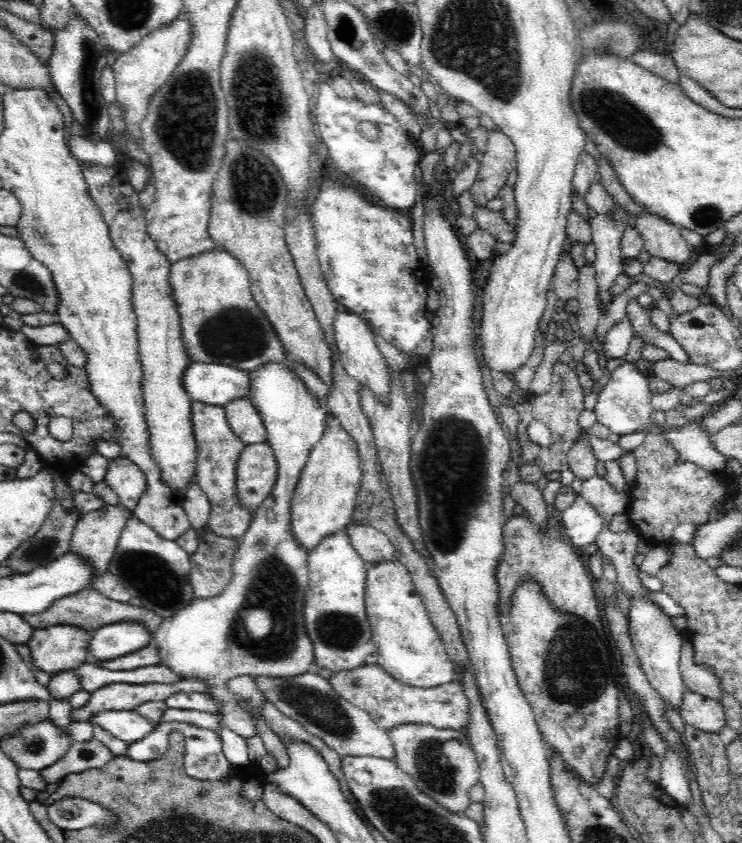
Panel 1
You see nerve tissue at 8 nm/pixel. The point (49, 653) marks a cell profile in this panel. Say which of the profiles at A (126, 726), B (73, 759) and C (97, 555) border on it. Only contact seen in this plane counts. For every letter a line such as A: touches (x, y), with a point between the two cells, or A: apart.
A: apart
B: apart
C: apart

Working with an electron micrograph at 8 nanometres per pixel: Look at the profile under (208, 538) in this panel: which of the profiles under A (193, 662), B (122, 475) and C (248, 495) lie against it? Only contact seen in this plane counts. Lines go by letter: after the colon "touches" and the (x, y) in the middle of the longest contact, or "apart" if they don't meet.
A: touches (229, 578)
B: apart
C: apart

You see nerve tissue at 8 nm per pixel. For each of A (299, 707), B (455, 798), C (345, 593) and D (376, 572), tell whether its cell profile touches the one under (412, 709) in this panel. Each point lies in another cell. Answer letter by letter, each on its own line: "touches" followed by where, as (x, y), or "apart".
A: touches (356, 706)
B: touches (426, 724)
C: touches (355, 666)
D: touches (407, 684)

